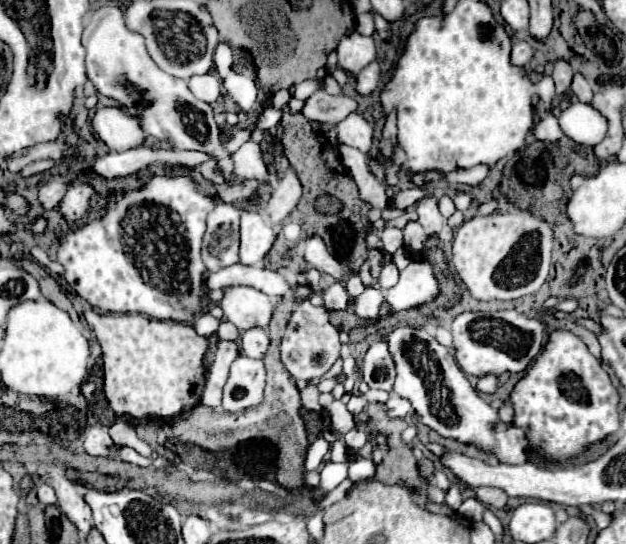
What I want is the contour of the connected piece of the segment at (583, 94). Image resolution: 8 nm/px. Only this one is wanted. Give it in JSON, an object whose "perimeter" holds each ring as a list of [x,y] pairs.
{"perimeter":[[[575,73],[573,75],[573,83],[571,83],[571,91],[577,95],[579,101],[583,103],[589,103],[591,97],[593,97],[593,91],[595,91],[595,83],[591,79],[587,79],[583,73]]]}

